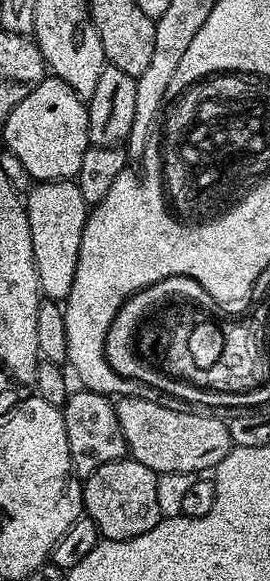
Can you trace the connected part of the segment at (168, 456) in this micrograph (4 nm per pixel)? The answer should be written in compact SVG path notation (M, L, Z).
M148 396L123 397L116 402L115 408L119 427L123 427L123 439L128 456L134 461L151 467L158 475L162 473L192 473L201 475L204 469L216 470L218 463L234 448L229 434L228 424L224 420L212 417L209 413L188 413L185 409L172 409L169 405L160 405L157 401L148 401Z

